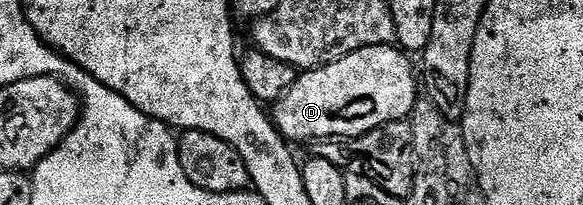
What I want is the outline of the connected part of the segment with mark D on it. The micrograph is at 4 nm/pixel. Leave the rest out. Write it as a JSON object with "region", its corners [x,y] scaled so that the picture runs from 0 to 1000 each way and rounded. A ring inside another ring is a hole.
{"region":[[[676,215],[647,229],[619,229],[585,288],[547,337],[515,351],[491,454],[470,498],[468,585],[479,654],[494,698],[533,688],[545,698],[563,678],[600,678],[640,639],[669,590],[703,576],[715,488],[715,337],[705,322],[707,283]]]}

